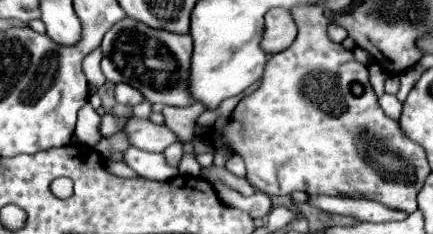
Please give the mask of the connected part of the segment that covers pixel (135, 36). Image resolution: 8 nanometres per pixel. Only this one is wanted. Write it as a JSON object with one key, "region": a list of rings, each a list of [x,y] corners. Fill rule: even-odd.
{"region":[[[130,17],[118,21],[100,45],[102,73],[110,83],[126,83],[138,89],[146,101],[172,107],[188,107],[196,103],[190,93],[190,63],[192,63],[192,37],[176,35],[160,29],[148,29]]]}

